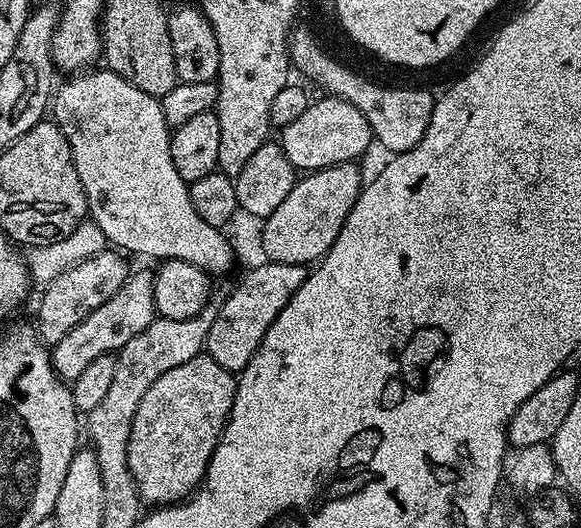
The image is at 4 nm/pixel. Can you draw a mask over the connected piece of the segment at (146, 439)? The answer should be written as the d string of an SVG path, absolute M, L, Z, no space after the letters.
M201 353L197 357L185 361L185 365L177 365L177 369L169 369L165 373L161 373L161 377L157 377L157 381L153 381L153 385L149 385L149 390L145 392L145 397L141 397L141 405L133 417L133 429L129 433L129 441L127 442L129 473L133 473L133 481L139 490L139 498L144 504L151 503L147 505L165 507L172 503L182 503L184 499L191 498L192 493L195 492L195 488L202 483L203 476L207 474L209 461L217 449L219 438L223 436L223 426L228 421L231 414L231 406L235 400L236 382L236 376L232 372L225 370L221 365L217 365L217 361L213 361L210 355Z

